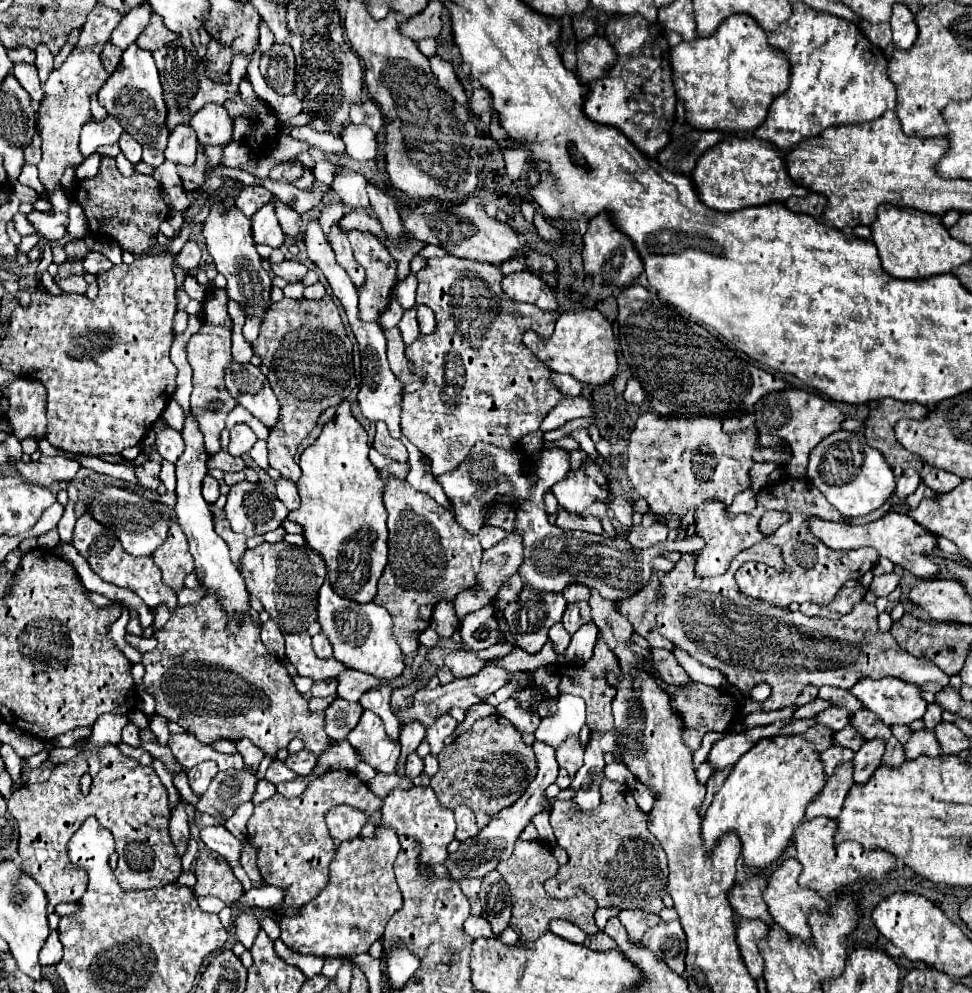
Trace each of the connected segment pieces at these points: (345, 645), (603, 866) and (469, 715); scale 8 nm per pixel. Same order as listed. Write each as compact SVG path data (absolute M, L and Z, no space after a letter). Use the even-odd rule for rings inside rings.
M326 581L318 593L318 623L322 633L334 647L334 657L356 671L370 673L382 681L392 681L404 669L402 651L392 635L392 619L384 607L378 607L374 601L370 603L354 603L350 599L342 599Z
M604 779L600 783L600 807L594 811L574 811L568 801L556 801L550 813L550 825L554 829L556 841L570 855L566 865L560 865L556 877L546 881L546 891L556 899L570 899L570 895L578 895L584 891L590 895L598 907L624 907L622 899L636 893L634 903L640 901L640 909L660 915L664 909L662 897L666 893L668 883L668 863L662 845L648 831L648 813L638 811L638 805L630 793L630 789L622 783L614 783ZM622 869L630 869L630 877L622 877ZM632 879L640 879L630 883Z
M478 703L478 705L472 705L468 711L466 711L466 719L456 727L456 731L454 731L454 737L456 735L460 735L460 733L464 733L466 729L470 729L472 725L474 725L474 721L478 721L480 717L488 717L492 713L492 705L488 705L488 703Z

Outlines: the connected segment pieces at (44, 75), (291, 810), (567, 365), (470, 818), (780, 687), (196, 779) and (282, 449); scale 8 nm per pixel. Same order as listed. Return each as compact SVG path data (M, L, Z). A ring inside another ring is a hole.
M38 45L38 47L36 47L36 63L34 63L34 65L38 67L40 81L44 83L44 81L48 79L50 71L54 69L54 67L52 67L52 65L54 65L54 55L48 51L46 45Z
M326 771L324 775L320 775L312 783L308 783L306 791L296 799L286 799L284 795L276 793L268 801L254 805L254 813L248 821L248 843L256 849L256 863L258 863L258 869L262 873L262 879L268 885L286 889L284 903L274 907L274 911L286 909L286 907L300 907L300 905L308 903L310 899L314 899L314 895L318 895L318 891L322 891L322 887L326 887L328 867L334 859L334 841L332 841L328 827L324 823L324 815L328 813L330 807L343 804L356 807L364 813L372 815L382 807L382 799L376 797L368 789L368 785L356 777L356 773L352 773L352 771Z
M596 309L564 311L556 321L556 329L550 339L538 337L534 331L524 333L524 343L530 347L552 371L568 373L574 379L590 385L604 385L612 381L618 371L618 355L612 325Z
M458 805L454 809L454 815L456 815L456 839L458 841L464 841L464 839L470 839L474 835L478 835L478 825L476 825L476 819L474 819L474 813L464 807L464 805Z
M766 537L750 548L740 551L740 555L730 563L728 571L720 577L700 579L694 573L694 555L684 553L680 557L680 561L674 563L672 571L664 573L664 577L662 577L662 587L658 591L658 615L656 615L658 631L666 639L676 643L678 647L688 651L702 665L722 671L728 677L728 681L732 685L736 685L744 695L754 685L768 683L772 689L772 695L766 699L766 703L762 703L764 711L776 711L776 709L794 705L796 697L800 695L802 687L806 687L806 685L816 685L816 687L832 685L832 687L840 687L840 689L850 689L858 679L864 679L864 677L870 677L870 679L896 677L896 679L912 683L930 693L936 693L948 685L948 675L944 671L940 671L932 661L924 661L924 659L910 655L908 651L898 647L898 643L892 639L890 633L878 631L878 613L876 613L874 603L860 601L854 605L854 609L848 615L834 621L834 619L826 619L826 617L806 617L800 611L792 613L790 609L774 607L774 605L762 603L758 599L750 599L748 595L742 597L742 593L738 591L738 585L734 581L734 573L742 563L760 561L778 571L784 569L784 560L780 555L780 549L768 540L770 538ZM810 631L820 631L820 639L812 637Z
M204 761L204 763L194 765L194 767L188 771L190 787L192 787L198 795L202 795L202 793L208 789L208 785L210 785L210 781L214 779L216 773L218 773L218 765L216 765L214 761Z
M324 295L320 301L284 297L270 305L252 349L268 367L270 387L282 407L280 423L268 437L268 463L280 471L284 479L296 483L300 477L300 467L294 461L296 449L318 425L320 413L342 403L356 387L352 343L330 295Z

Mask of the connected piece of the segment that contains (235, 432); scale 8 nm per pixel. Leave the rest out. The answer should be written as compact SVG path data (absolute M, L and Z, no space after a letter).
M240 423L240 425L234 425L230 429L230 445L228 445L228 453L234 455L234 457L240 457L240 455L246 455L252 445L256 443L256 435L254 431L246 425L246 423Z

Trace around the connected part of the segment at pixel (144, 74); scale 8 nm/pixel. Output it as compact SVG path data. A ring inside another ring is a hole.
M132 43L118 65L118 69L110 75L106 85L98 91L100 105L108 111L108 115L116 117L126 133L130 133L144 147L142 161L158 167L164 161L164 149L168 139L168 129L164 125L166 105L162 97L162 85L158 79L158 69L150 51L140 51L136 43Z

